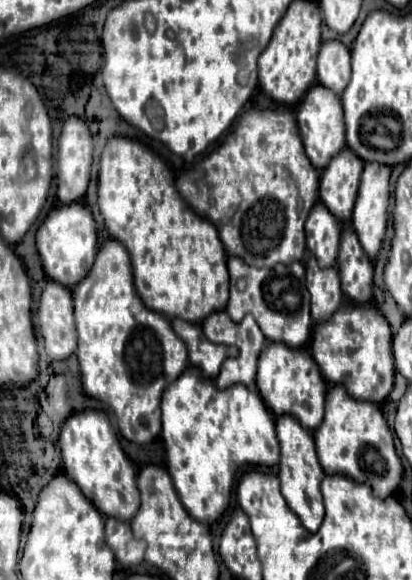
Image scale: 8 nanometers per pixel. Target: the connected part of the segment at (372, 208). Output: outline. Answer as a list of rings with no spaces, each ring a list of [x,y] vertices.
[[[365,162],[359,194],[353,208],[353,228],[369,258],[375,258],[385,238],[389,206],[391,168],[379,162]]]

